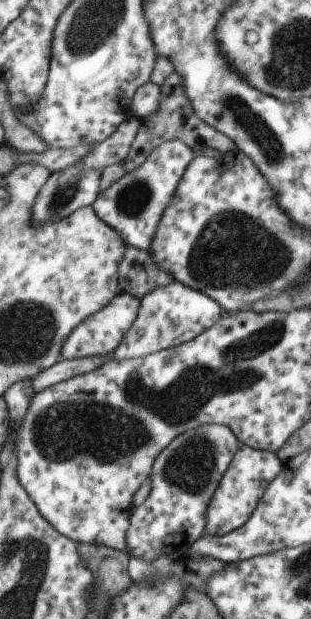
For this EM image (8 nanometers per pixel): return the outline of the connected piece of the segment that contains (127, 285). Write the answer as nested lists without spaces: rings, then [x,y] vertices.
[[[127,247],[118,269],[118,286],[121,293],[130,293],[141,299],[145,294],[173,281],[173,276],[153,261],[149,251]]]

